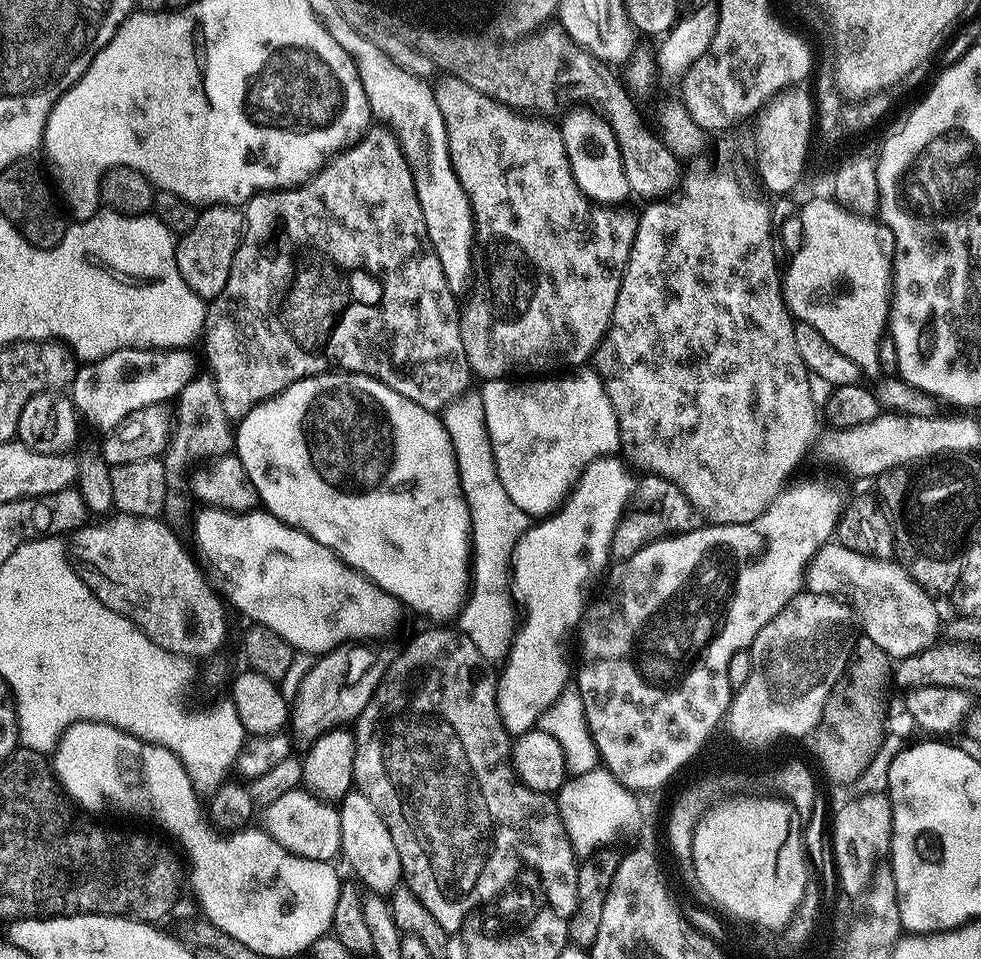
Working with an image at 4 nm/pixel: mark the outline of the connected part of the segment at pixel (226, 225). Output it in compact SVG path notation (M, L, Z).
M209 204L197 215L194 226L179 237L176 246L178 274L182 274L186 286L190 286L194 294L206 302L222 294L222 286L226 286L226 278L230 278L230 266L243 235L244 214L235 204Z

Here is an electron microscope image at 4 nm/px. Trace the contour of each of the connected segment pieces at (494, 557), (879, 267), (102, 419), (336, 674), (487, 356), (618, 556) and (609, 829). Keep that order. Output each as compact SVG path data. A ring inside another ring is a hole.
M479 391L466 392L455 404L443 411L442 419L454 446L454 458L458 462L458 478L468 507L470 529L470 587L458 617L458 630L466 638L470 638L474 646L478 646L478 654L482 654L482 658L490 662L500 662L508 655L508 647L518 631L518 610L512 598L510 565L514 546L530 527L530 517L522 510L522 506L510 499L510 494L506 494L506 486L502 486L502 478L498 478L498 466L494 462L490 434L486 430L486 410Z
M835 198L812 200L800 212L800 232L804 241L782 272L784 305L792 313L793 321L814 326L838 354L846 354L865 377L881 375L878 366L878 346L890 324L892 306L892 256L880 241L882 228L875 219L860 216L844 208Z
M123 348L77 367L75 383L96 384L96 424L101 433L116 431L128 416L146 406L175 401L195 370L183 348Z
M368 642L339 644L315 661L310 674L302 678L298 694L290 702L290 730L297 741L317 740L329 729L355 721L362 714L390 663L390 652L372 646Z
M444 78L434 88L438 110L442 110L442 118L446 122L446 138L450 146L450 160L466 190L468 200L472 203L472 215L476 221L476 244L478 252L484 255L484 273L479 273L475 285L472 302L460 317L462 330L462 346L466 346L466 358L473 373L481 381L502 380L505 378L524 378L529 374L556 374L561 370L576 370L587 365L595 357L596 347L604 341L609 326L612 325L614 302L618 302L618 290L622 286L624 271L630 258L630 250L634 246L636 233L635 215L613 210L608 206L593 204L582 194L578 182L574 182L574 174L570 170L570 162L566 158L566 146L562 142L562 134L555 123L547 124L547 119L533 118L531 115L517 112L515 108L507 108L497 100L491 100L478 90L466 86L466 82Z
M641 475L636 492L614 530L611 555L617 561L628 560L634 554L638 554L638 550L650 546L656 540L692 532L695 528L701 527L701 524L700 511L690 502L690 498L686 498L686 494L682 494L682 490L678 490L678 486L674 486L674 482L661 476Z
M602 766L589 773L569 777L556 794L555 801L577 857L589 856L597 849L611 845L622 830L636 831L642 822L642 810L637 800L631 789L622 787Z

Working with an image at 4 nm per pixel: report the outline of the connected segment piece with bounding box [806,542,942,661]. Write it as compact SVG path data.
M829 542L823 544L809 562L806 588L819 596L843 598L859 631L897 661L933 647L938 640L936 634L942 630L940 612L932 601L935 600L933 593L914 582L910 573L895 559L870 558L839 542Z

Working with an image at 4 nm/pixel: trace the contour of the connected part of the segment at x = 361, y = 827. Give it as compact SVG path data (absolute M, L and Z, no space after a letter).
M359 790L348 791L338 801L338 807L342 822L342 860L352 864L352 872L357 876L353 877L369 893L391 894L401 885L404 871L402 858L398 858L398 850L394 847L394 838L390 838L390 830L386 830L386 822L382 822L382 814L374 810L374 802L370 802L370 798L366 798L366 794Z

